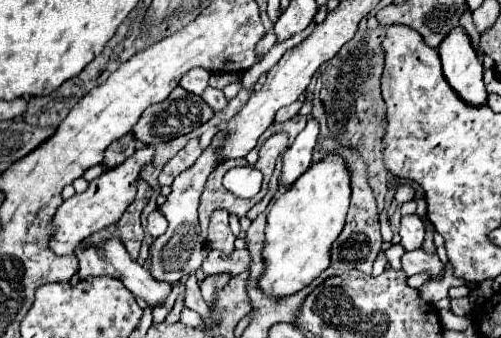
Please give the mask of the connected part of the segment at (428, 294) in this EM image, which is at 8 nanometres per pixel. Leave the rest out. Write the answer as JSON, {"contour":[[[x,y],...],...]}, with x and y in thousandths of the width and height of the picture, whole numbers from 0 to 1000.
{"contour":[[[896,775],[890,781],[888,799],[888,814],[880,831],[858,825],[838,849],[836,867],[852,896],[866,902],[876,888],[894,879],[894,858],[900,849],[934,846],[932,831],[906,817]]]}

